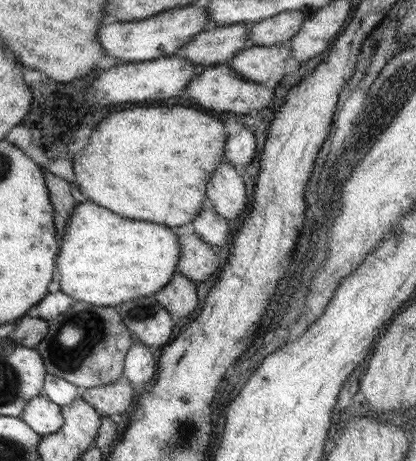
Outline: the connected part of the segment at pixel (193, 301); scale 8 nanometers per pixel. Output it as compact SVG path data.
M174 273L170 282L155 293L156 301L168 310L175 318L185 317L192 314L198 306L196 285L192 279L188 279L182 273Z

